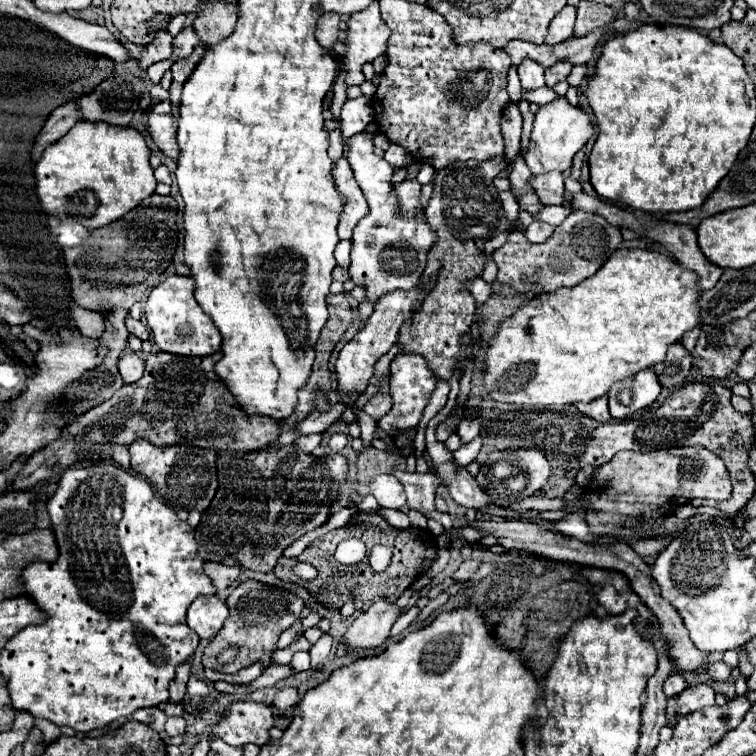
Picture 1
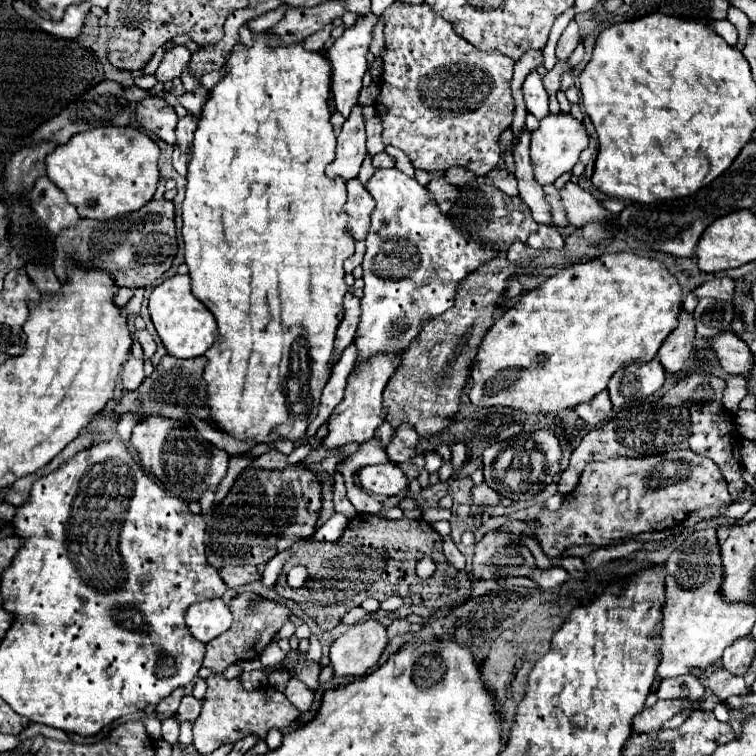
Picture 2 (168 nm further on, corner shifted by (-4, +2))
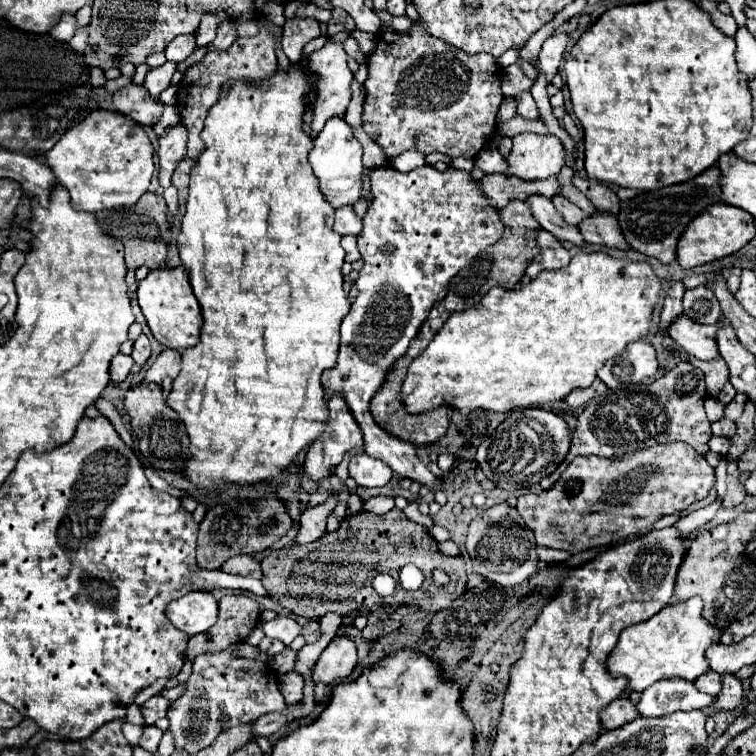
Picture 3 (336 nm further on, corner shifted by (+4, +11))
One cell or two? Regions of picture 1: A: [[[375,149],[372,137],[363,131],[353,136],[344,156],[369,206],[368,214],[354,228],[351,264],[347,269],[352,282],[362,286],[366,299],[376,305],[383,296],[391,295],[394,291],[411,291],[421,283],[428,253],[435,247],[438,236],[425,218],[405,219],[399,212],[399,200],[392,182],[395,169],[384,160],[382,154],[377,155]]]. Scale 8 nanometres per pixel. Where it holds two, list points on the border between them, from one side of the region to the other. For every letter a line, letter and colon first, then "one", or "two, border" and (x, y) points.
A: one

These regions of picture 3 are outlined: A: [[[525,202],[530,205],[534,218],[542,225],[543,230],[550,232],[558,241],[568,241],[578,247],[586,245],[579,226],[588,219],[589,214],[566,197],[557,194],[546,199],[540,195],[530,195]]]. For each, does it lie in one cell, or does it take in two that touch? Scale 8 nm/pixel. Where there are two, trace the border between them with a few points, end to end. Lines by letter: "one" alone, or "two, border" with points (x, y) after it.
A: two, border (551, 199), (551, 203), (560, 215), (570, 224), (578, 226)

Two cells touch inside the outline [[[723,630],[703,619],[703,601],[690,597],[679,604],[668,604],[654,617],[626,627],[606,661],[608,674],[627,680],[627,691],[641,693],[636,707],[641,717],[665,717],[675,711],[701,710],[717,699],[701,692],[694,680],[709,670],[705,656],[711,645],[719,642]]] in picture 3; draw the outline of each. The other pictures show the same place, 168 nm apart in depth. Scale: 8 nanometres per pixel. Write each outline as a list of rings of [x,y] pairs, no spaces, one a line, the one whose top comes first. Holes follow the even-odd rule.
[[[690,597],[679,604],[668,604],[654,617],[626,627],[606,661],[608,674],[627,680],[627,691],[642,693],[657,681],[680,678],[694,682],[709,670],[705,656],[711,645],[719,642],[723,630],[703,619],[703,601]]]
[[[680,678],[657,681],[641,693],[636,707],[641,717],[665,717],[675,711],[701,710],[717,699],[701,692],[694,682]]]

